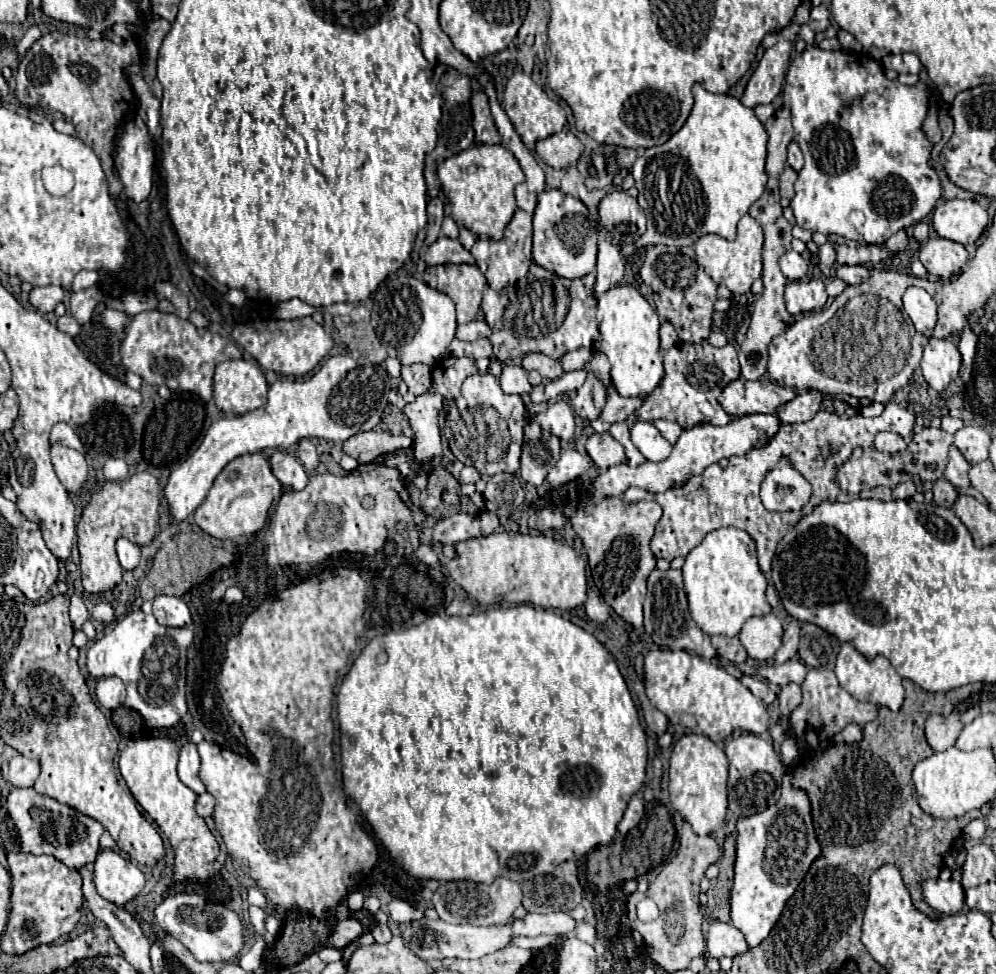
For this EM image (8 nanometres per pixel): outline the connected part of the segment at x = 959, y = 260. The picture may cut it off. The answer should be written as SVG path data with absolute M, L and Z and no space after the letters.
M935 236L935 238L927 238L921 244L919 260L929 274L945 280L963 270L963 266L969 260L969 252L965 250L963 244Z

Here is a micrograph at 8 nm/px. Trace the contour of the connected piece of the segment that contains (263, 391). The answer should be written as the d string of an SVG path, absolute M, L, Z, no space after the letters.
M227 360L215 368L213 400L229 416L265 406L269 384L261 366L253 360Z

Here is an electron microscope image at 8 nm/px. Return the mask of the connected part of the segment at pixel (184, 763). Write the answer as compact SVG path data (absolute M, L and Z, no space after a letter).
M187 742L179 752L179 778L195 794L205 792L205 786L199 778L199 764L201 764L201 758L199 758L197 746L193 742Z

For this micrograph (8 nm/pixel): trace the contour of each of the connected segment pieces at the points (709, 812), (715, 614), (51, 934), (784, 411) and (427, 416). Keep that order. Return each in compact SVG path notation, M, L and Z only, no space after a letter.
M687 734L677 740L671 754L669 768L669 792L673 808L687 820L697 836L709 836L717 832L727 814L727 756L725 752L705 736Z
M717 528L709 532L685 558L683 584L691 618L709 636L737 636L747 618L771 612L765 600L767 580L757 564L753 538L739 528Z
M7 854L9 870L13 874L13 894L5 931L1 937L1 950L5 954L25 954L41 944L51 944L59 936L71 934L81 918L83 892L81 874L67 868L53 856L33 854Z
M799 392L791 402L783 404L775 416L781 424L793 424L793 422L807 422L815 416L815 412L821 408L823 394L821 392Z
M425 392L417 396L413 404L407 404L403 408L415 432L413 450L417 462L429 462L437 456L443 456L441 426L439 426L439 414L443 410L443 402L445 398L441 394Z

